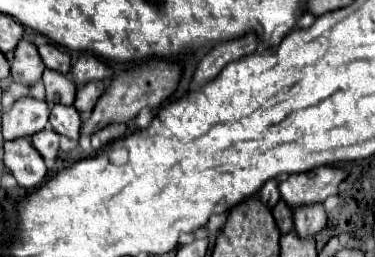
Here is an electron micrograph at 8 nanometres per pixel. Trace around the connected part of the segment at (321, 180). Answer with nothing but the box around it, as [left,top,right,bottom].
[280,167,348,205]

